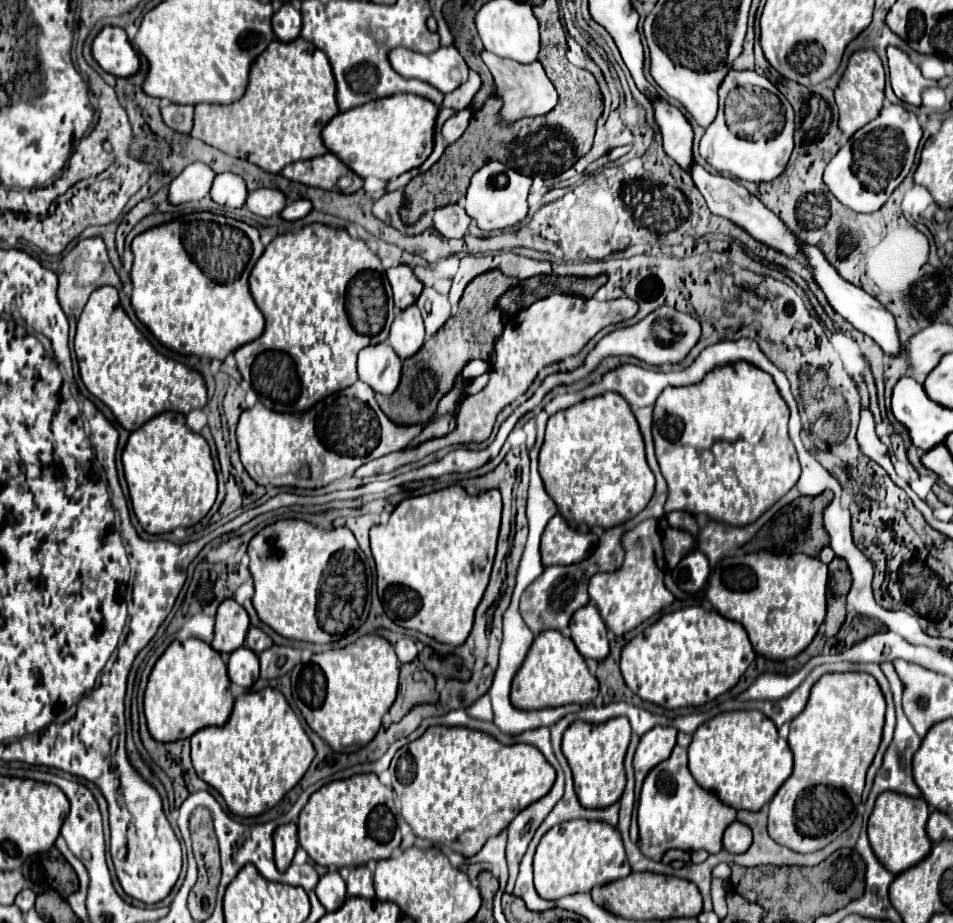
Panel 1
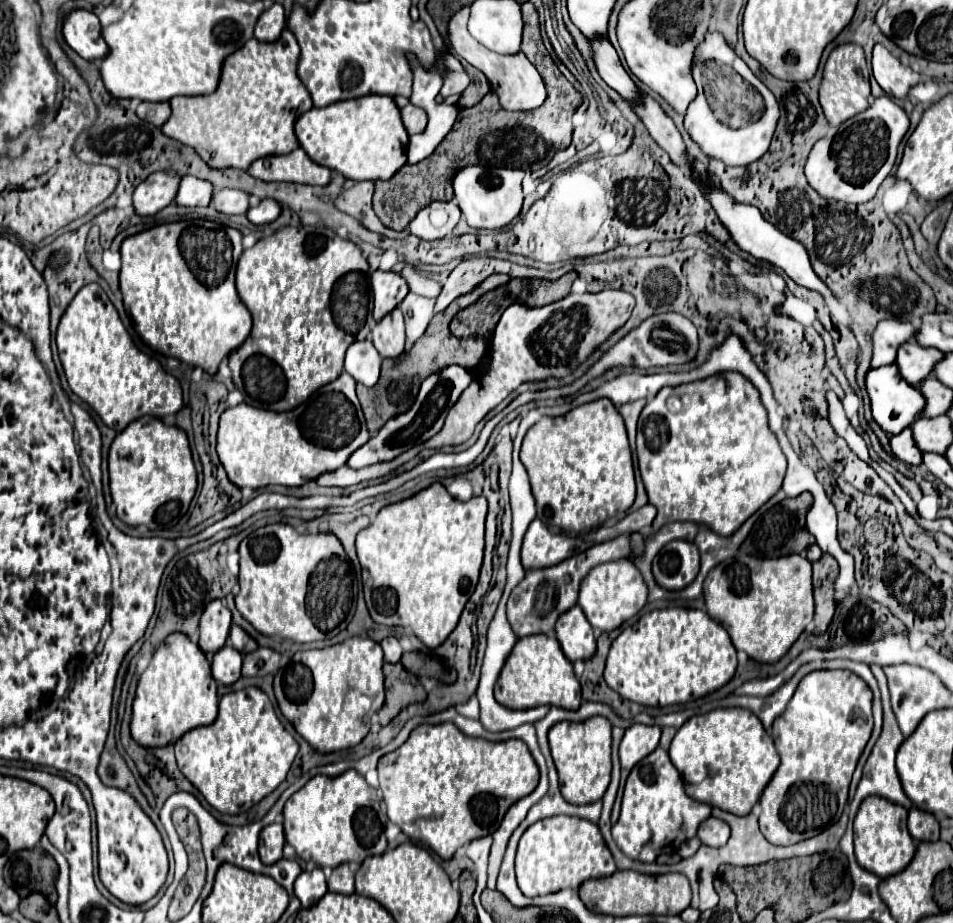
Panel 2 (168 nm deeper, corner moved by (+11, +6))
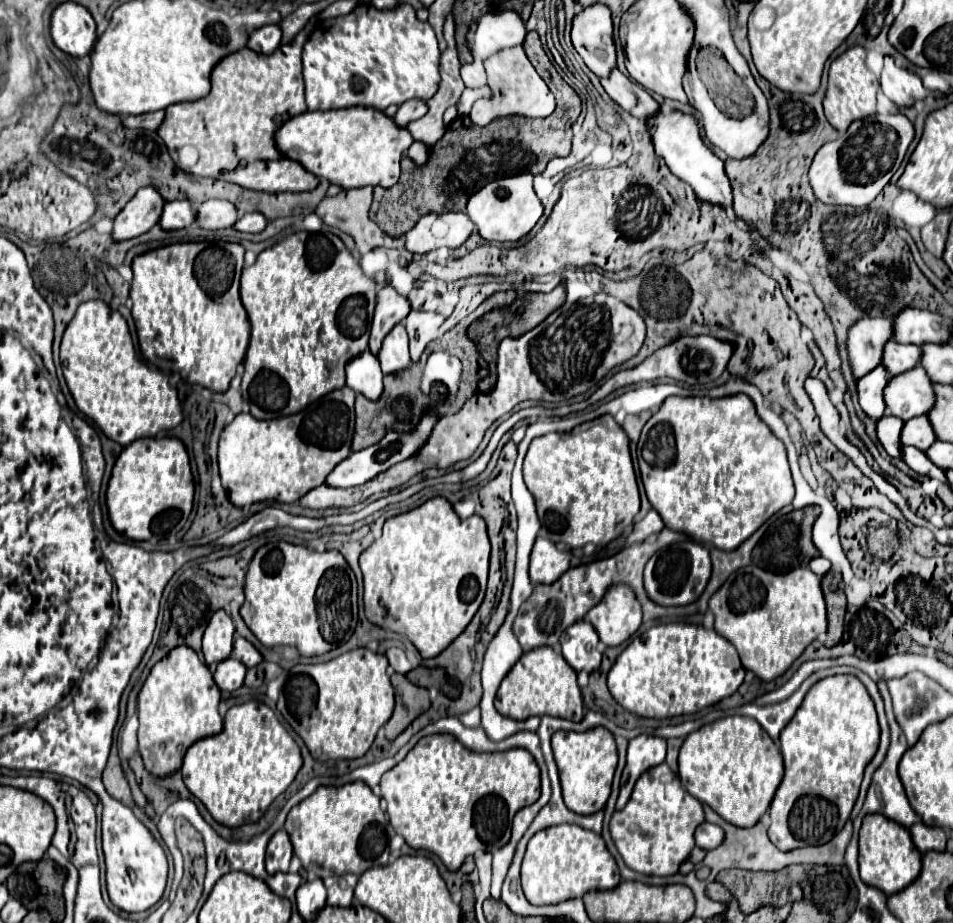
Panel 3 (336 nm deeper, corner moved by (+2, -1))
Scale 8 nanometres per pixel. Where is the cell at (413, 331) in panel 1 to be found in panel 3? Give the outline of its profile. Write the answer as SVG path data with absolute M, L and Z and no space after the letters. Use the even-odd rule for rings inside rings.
M398 323L388 333L388 337L382 343L378 359L380 359L384 375L398 373L398 371L410 367L412 361L410 361L410 355L408 355L408 335L406 335L406 329L404 329L404 323Z

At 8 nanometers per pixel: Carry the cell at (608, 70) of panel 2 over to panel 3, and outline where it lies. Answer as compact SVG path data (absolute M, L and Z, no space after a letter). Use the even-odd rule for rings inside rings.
M602 3L580 9L572 19L572 45L598 77L608 77L616 67L616 47L612 39L610 9Z

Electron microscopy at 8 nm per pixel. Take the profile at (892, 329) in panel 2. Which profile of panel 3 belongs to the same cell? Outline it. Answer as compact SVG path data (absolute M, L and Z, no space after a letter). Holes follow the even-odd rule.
M862 317L846 337L848 363L854 377L864 377L882 363L884 343L892 339L892 323L884 317Z

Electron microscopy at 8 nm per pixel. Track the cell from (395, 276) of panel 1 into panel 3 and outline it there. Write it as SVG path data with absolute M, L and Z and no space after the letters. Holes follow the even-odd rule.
M392 285L384 287L376 295L376 311L372 319L372 329L370 329L370 343L368 351L378 355L382 339L392 331L396 323L400 323L406 315L410 313L410 303L406 297L398 295Z

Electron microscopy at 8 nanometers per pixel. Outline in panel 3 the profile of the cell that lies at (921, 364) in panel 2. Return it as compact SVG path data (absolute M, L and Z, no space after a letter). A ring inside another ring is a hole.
M888 341L888 345L884 345L884 367L886 373L890 377L900 375L912 367L916 367L920 363L920 349L918 345L904 345L904 343L896 343L896 341Z

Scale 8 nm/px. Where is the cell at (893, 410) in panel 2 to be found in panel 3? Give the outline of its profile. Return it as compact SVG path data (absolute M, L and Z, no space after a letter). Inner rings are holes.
M880 365L878 369L872 369L872 373L866 373L866 377L860 377L856 381L858 403L870 419L880 419L884 415L882 391L886 383L888 383L888 375L886 375L886 369Z

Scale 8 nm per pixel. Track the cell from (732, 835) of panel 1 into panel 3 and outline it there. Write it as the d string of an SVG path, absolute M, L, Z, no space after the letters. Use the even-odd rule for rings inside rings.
M702 823L696 833L694 833L694 839L696 839L696 845L704 851L708 849L714 849L722 843L724 839L724 831L718 827L718 825L712 825L712 823Z

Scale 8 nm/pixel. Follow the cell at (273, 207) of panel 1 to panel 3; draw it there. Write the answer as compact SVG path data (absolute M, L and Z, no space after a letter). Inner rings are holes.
M210 199L196 209L196 225L200 229L226 229L236 223L234 205L220 199Z

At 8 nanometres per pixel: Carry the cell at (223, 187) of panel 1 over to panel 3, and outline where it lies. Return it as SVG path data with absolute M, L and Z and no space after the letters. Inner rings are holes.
M170 201L164 203L158 227L164 231L172 229L184 229L196 221L196 209L190 201Z

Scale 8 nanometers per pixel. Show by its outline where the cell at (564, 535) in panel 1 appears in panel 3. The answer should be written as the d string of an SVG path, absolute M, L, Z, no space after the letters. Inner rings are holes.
M538 537L530 555L530 581L550 585L570 569L570 553L560 551L552 541Z

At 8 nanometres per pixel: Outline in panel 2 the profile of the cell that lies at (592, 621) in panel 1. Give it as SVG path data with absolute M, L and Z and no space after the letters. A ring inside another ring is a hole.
M573 606L571 610L567 610L567 614L559 616L559 622L555 624L555 632L565 656L571 662L587 660L597 650L593 628L579 606Z

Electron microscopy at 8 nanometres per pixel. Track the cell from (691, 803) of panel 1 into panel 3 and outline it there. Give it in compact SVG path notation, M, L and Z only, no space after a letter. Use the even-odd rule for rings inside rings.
M666 763L650 769L636 781L630 801L618 813L614 811L610 821L612 841L622 855L624 863L644 875L674 875L682 861L688 859L694 849L694 831L704 823L702 803L692 797L680 783L678 775L670 771Z

